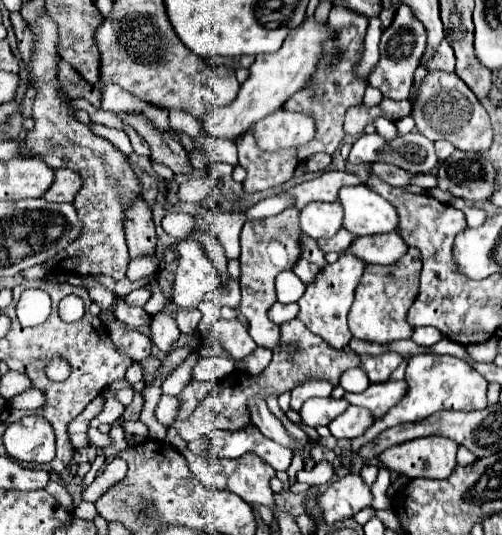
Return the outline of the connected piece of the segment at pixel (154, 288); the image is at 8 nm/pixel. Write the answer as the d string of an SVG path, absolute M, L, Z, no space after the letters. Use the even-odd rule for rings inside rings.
M157 282L150 284L149 288L152 296L143 308L148 314L154 315L163 309L166 301Z

